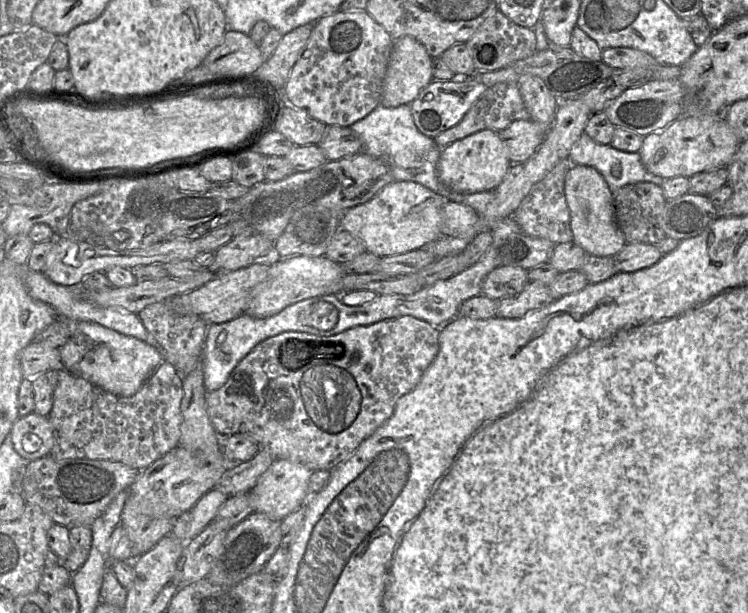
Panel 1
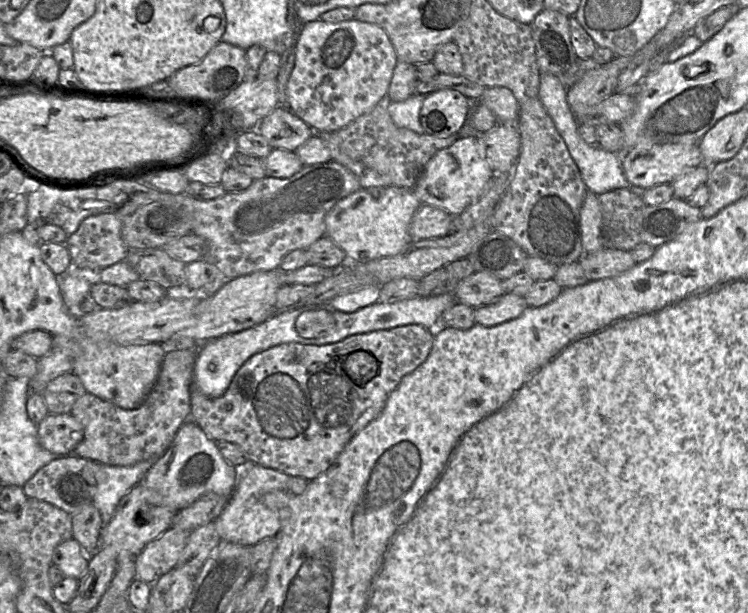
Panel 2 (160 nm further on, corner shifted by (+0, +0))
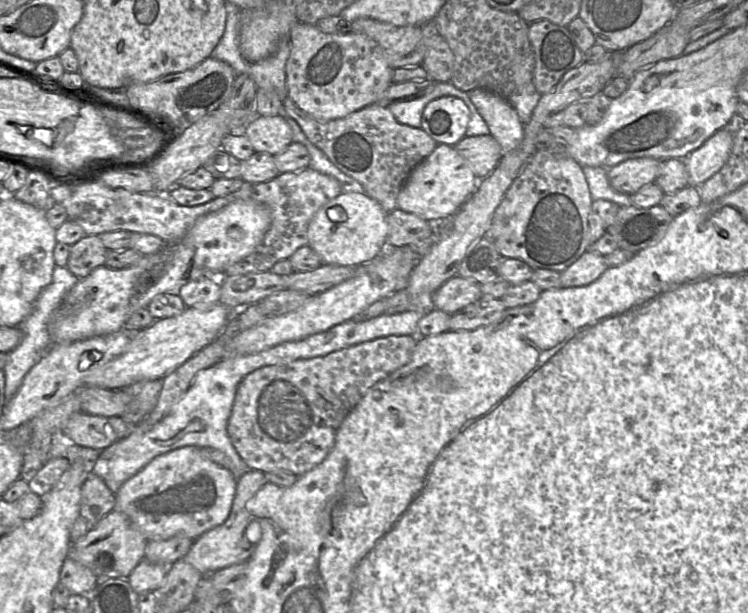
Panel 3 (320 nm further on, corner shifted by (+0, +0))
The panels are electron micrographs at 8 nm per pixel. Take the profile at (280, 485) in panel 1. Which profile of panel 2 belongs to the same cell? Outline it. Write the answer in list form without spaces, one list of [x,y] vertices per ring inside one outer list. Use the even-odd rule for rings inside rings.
[[[248,464],[240,471],[238,483],[222,513],[215,519],[215,529],[222,541],[252,547],[276,536],[281,528],[278,514],[263,502],[263,496],[274,490],[287,490],[289,475],[257,464]]]

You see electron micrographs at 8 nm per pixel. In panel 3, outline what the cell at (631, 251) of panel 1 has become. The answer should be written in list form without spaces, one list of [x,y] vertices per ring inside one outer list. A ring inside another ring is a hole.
[[[585,252],[561,274],[561,287],[586,286],[597,280],[607,269],[605,257],[593,252]]]

